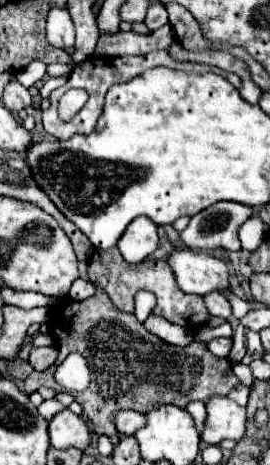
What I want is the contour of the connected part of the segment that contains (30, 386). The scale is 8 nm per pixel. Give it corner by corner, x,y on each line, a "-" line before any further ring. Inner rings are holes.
52,368
46,370
46,372
32,372
26,380
24,380
24,392
30,396
32,392
36,392
40,386
50,386
54,390
62,390
60,384
56,384
54,376
52,376

